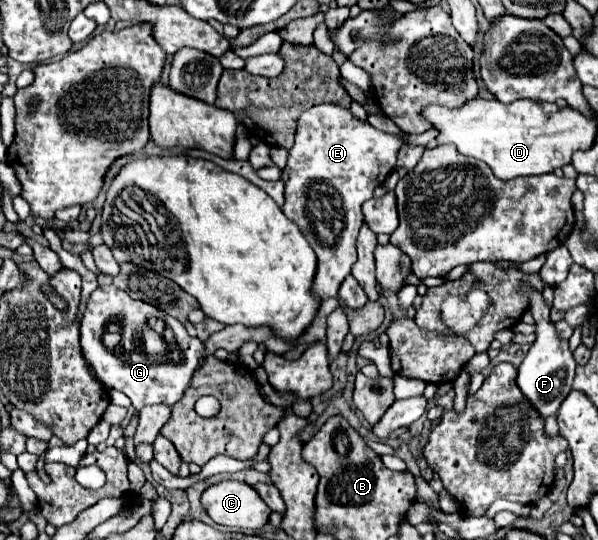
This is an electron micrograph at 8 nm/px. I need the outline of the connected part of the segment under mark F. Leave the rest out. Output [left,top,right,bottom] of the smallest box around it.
[516,282,576,420]

